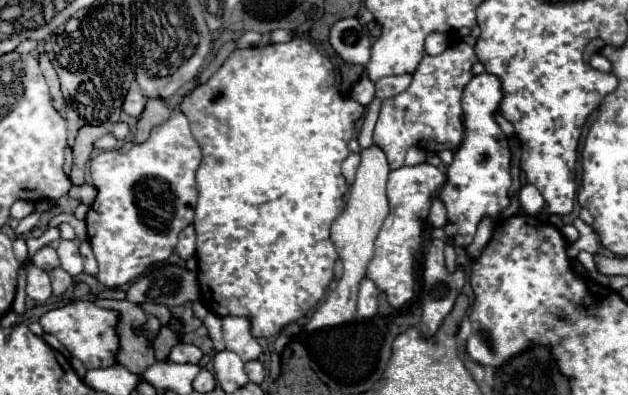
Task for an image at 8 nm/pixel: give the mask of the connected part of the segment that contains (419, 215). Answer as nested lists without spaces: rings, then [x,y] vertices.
[[[416,164],[416,166],[402,166],[390,172],[388,178],[388,200],[390,200],[390,214],[384,220],[380,234],[376,238],[376,254],[368,264],[366,276],[376,282],[380,290],[386,292],[388,302],[394,308],[402,308],[414,296],[414,264],[416,254],[422,246],[422,226],[428,218],[428,210],[436,190],[444,184],[446,176],[432,164]]]

